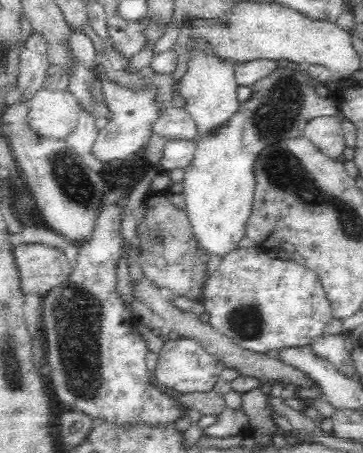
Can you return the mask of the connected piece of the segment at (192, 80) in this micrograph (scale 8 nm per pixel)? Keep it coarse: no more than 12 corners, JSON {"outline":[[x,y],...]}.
{"outline":[[197,47],[179,80],[197,140],[241,109],[233,66]]}

